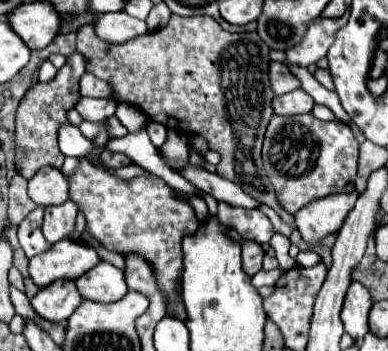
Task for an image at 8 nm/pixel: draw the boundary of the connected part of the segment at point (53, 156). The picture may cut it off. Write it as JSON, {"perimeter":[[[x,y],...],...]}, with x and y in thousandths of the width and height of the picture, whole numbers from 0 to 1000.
{"perimeter":[[[196,145],[170,168],[165,191],[144,208],[134,231],[98,236],[93,248],[72,254],[72,265],[62,271],[46,305],[46,328],[41,328],[41,487],[57,504],[77,510],[113,470],[129,470],[144,481],[160,476],[165,442],[149,425],[149,368],[180,350],[170,322],[191,311],[206,282],[201,236],[216,208],[222,208],[216,157]]]}

